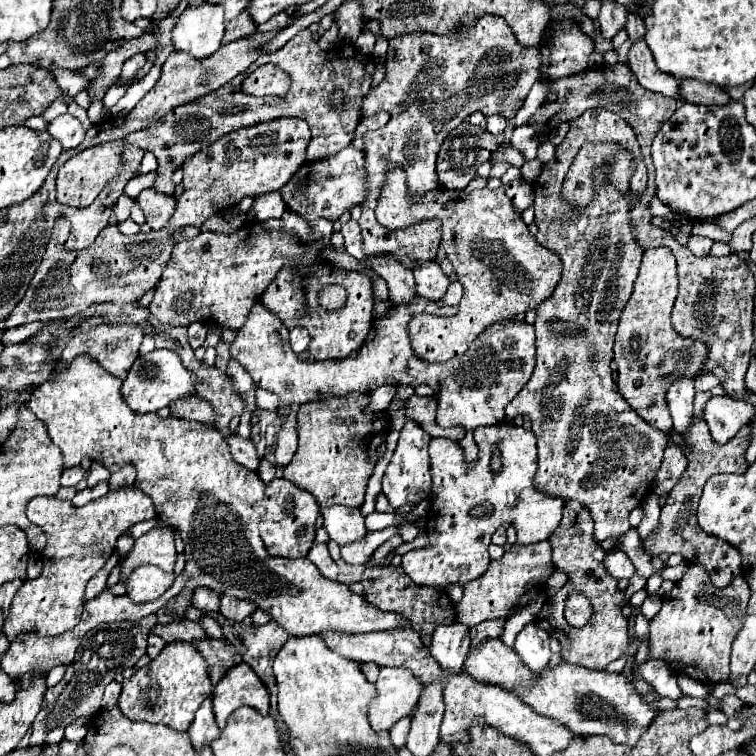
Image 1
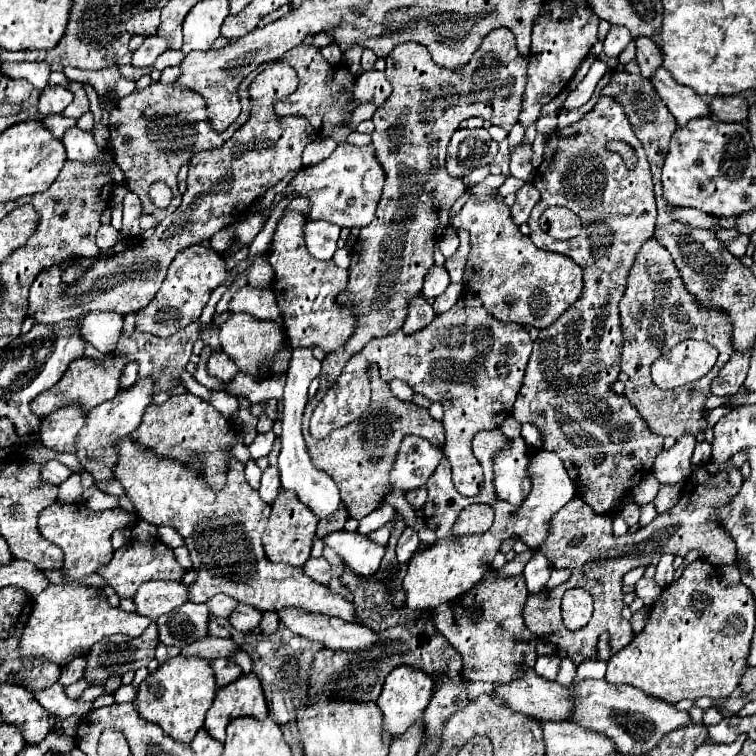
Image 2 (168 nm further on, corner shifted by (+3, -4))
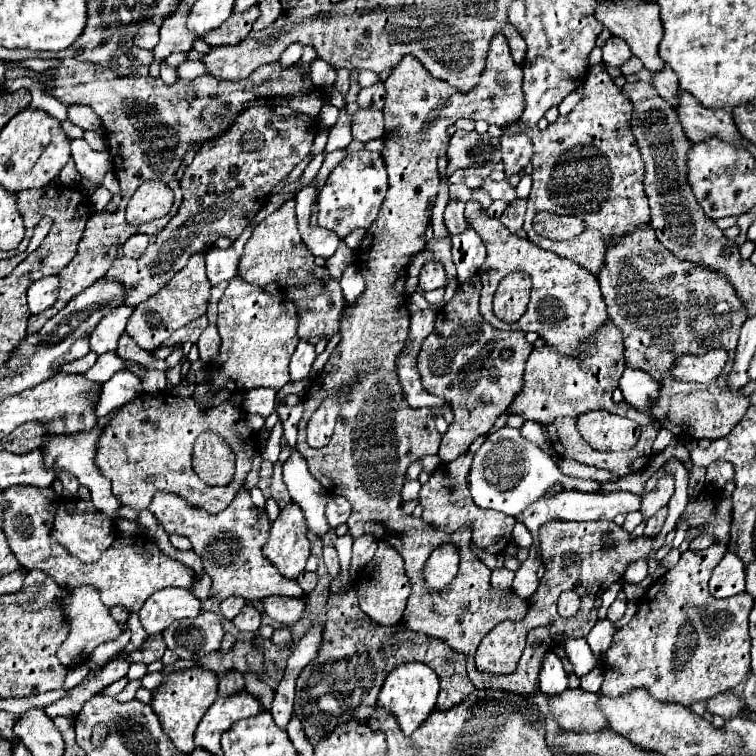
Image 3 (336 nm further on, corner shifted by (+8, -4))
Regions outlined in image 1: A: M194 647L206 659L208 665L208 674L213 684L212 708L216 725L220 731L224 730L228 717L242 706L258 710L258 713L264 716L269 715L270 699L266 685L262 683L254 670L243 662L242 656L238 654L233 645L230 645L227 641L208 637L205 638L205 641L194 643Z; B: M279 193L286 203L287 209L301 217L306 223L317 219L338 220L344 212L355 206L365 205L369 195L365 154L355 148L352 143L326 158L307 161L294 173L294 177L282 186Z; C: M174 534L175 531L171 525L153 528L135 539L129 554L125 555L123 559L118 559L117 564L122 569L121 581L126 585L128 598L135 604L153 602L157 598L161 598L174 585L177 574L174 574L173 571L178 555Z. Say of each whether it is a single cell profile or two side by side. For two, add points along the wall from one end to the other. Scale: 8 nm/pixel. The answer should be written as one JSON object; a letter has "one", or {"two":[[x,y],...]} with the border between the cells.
{"A":{"two":[[242,661],[237,663],[213,685]]},"B":"one","C":{"two":[[172,572],[165,571],[155,565],[144,564],[140,565],[125,580],[125,583]]}}

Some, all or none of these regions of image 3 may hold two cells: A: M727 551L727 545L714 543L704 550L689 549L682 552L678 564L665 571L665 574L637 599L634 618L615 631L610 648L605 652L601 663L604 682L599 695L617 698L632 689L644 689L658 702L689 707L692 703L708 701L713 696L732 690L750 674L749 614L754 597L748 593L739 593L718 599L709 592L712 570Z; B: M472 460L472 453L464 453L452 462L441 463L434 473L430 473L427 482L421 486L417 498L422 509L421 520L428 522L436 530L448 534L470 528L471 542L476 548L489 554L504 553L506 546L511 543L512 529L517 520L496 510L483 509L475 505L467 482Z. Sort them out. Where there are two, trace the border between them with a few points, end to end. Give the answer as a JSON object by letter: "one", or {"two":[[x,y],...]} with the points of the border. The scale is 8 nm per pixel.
{"A":"one","B":"one"}

